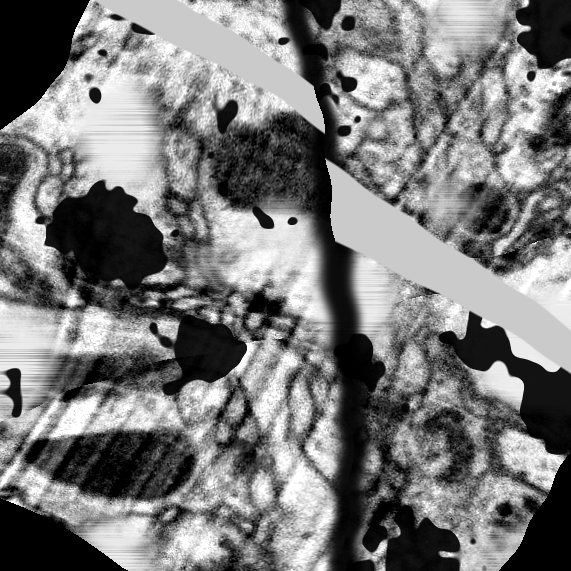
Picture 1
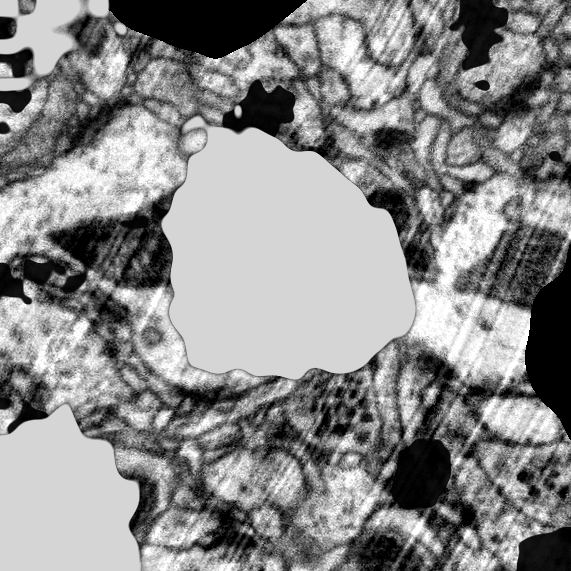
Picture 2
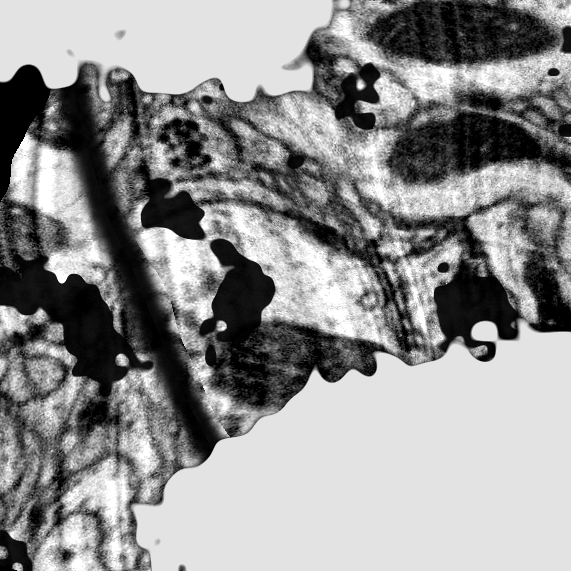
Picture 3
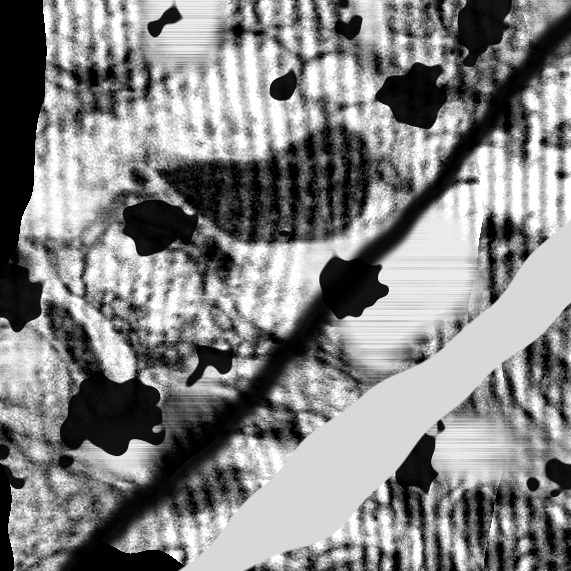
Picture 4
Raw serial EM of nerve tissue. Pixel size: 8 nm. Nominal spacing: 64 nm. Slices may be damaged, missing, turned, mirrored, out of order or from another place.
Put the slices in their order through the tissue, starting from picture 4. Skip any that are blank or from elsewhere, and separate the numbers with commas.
4, 2, 3, 1

